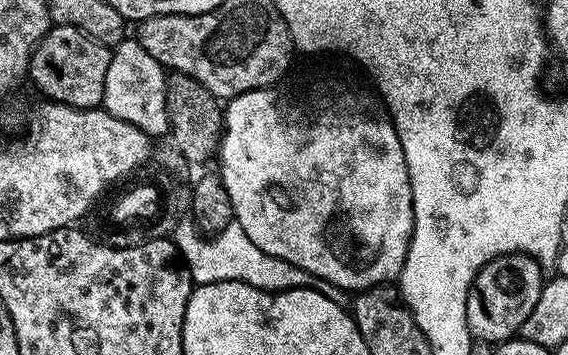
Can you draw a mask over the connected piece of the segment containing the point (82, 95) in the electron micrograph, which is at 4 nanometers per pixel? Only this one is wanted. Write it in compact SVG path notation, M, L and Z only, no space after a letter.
M51 26L30 55L28 79L47 100L76 109L98 109L104 97L104 77L108 77L111 48L96 42L75 27Z

